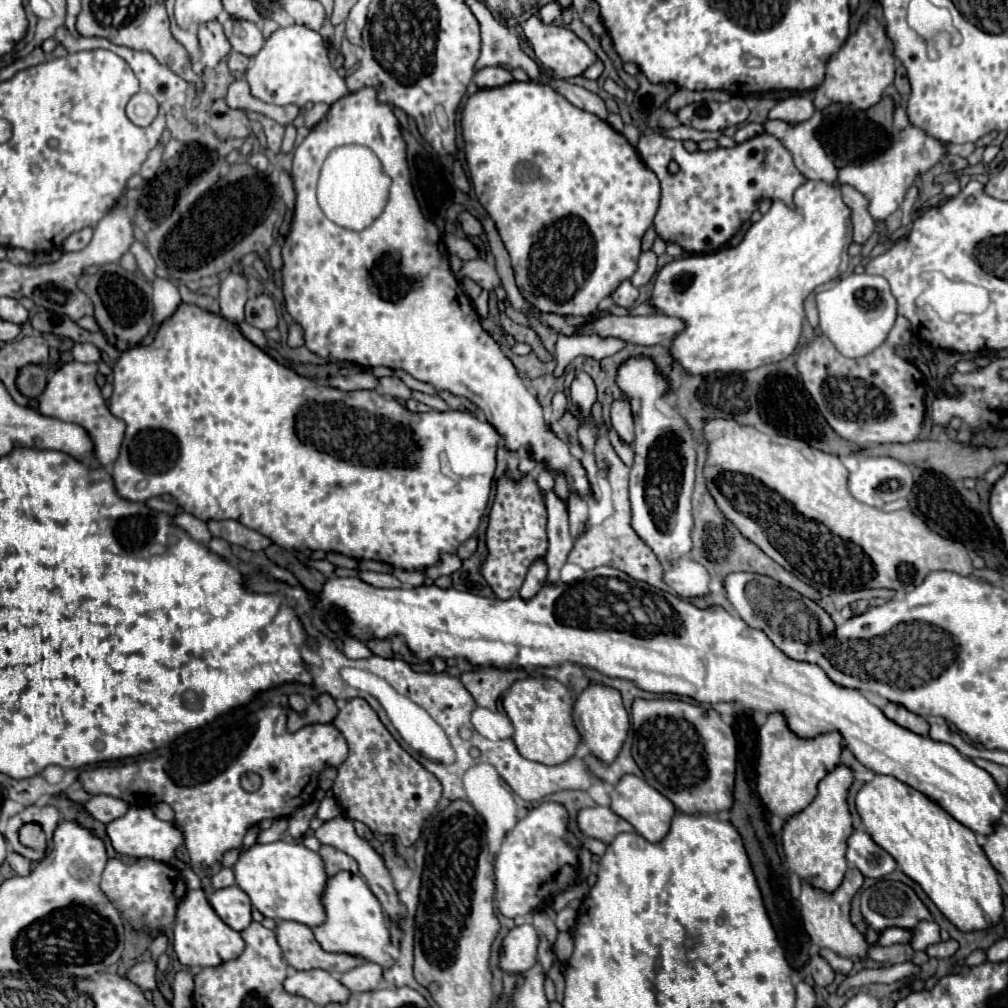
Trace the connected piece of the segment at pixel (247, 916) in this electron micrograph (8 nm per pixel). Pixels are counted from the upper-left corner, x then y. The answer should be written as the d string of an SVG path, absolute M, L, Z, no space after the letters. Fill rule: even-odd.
M228 886L222 890L216 890L210 896L210 904L216 910L216 914L234 930L244 930L252 922L252 904L238 886Z

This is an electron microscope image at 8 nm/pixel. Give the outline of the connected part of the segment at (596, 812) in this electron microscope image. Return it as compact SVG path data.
M602 806L580 810L578 826L586 836L598 838L606 844L610 844L622 832L634 832L634 826L630 822L614 814L610 808L602 808Z

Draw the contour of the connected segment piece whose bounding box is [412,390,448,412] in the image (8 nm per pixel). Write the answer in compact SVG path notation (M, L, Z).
M412 392L412 398L414 400L418 400L418 402L424 402L424 404L428 404L432 410L440 410L440 412L444 412L444 410L448 410L448 404L440 398L440 396L430 396L430 394L422 394L422 392Z

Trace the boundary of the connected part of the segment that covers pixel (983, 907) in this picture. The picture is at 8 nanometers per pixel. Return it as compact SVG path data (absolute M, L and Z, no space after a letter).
M876 774L870 782L866 782L858 790L856 810L872 840L898 862L898 866L906 876L910 876L914 882L918 882L924 888L924 892L934 900L934 904L952 924L968 932L968 930L982 930L1000 922L1004 906L1002 906L1002 886L998 882L998 872L988 862L982 848L976 844L976 834L964 824L960 824L956 818L952 818L942 806L938 806L922 792L910 788L908 784L896 780L894 776Z

